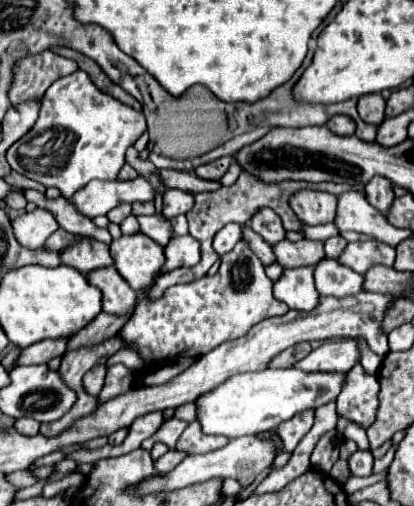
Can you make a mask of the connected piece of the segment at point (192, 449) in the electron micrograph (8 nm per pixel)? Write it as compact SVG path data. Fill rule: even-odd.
M198 421L188 423L188 427L184 429L184 433L180 435L178 443L176 443L176 451L182 453L208 453L214 449L220 449L228 443L226 437L214 437L214 435L204 435Z

